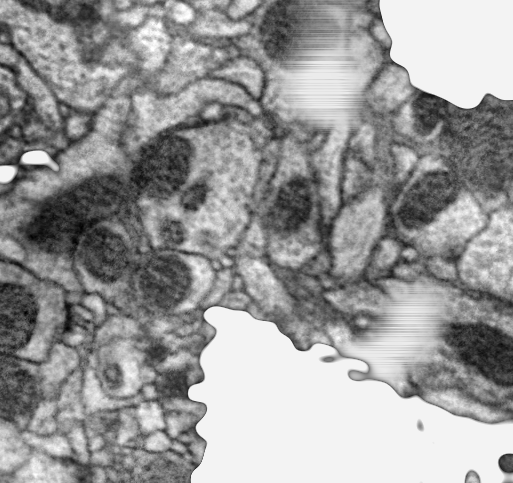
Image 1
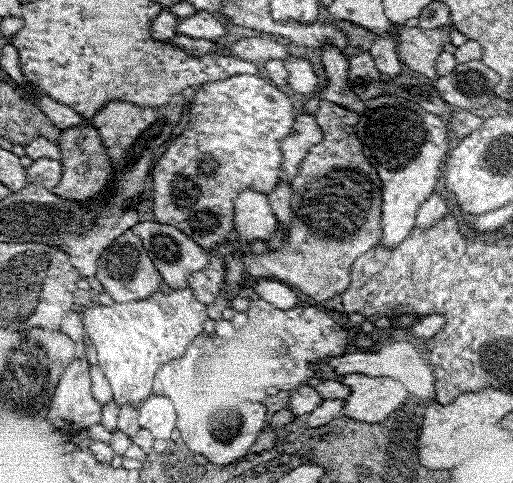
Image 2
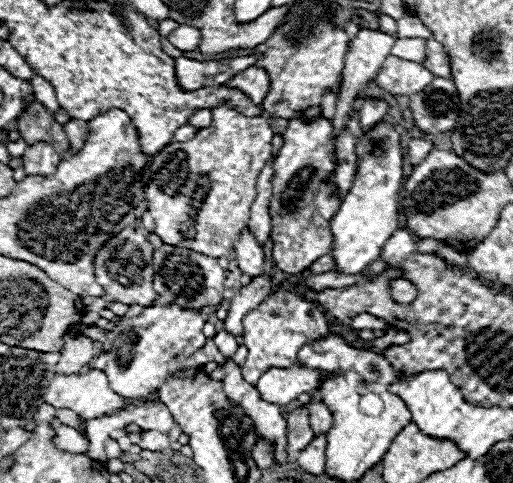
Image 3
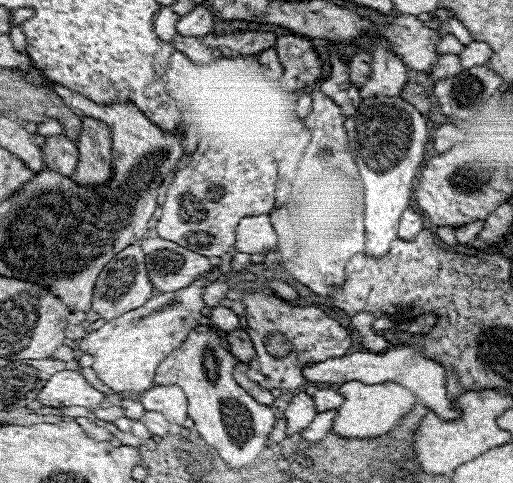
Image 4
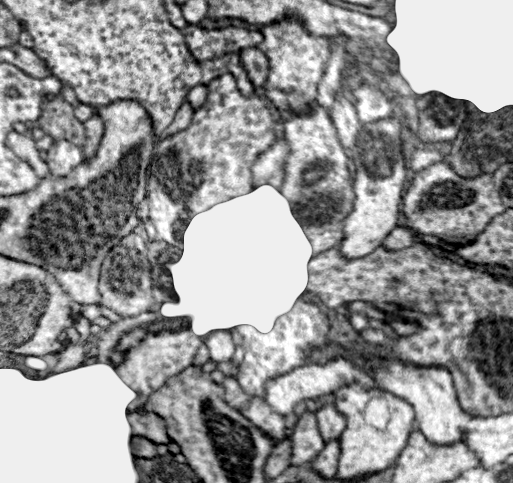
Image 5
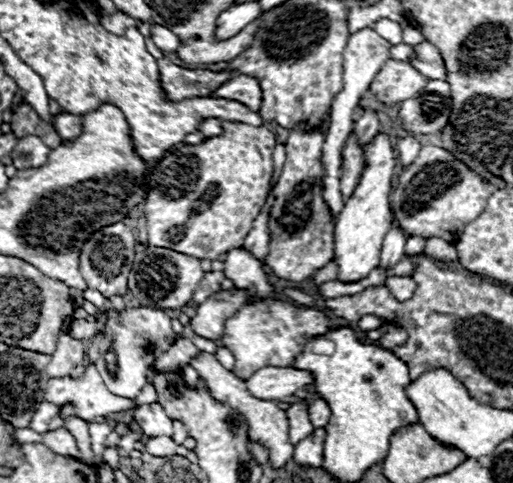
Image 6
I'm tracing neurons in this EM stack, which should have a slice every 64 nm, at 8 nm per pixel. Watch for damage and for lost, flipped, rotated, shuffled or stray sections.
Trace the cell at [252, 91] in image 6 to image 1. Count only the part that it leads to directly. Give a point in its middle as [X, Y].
[243, 71]

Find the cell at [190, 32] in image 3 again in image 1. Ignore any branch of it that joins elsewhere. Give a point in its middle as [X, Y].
[179, 13]

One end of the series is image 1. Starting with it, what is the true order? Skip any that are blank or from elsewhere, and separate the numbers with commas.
1, 6, 3, 5, 4, 2

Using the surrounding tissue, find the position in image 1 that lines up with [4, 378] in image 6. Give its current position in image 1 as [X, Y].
[0, 384]

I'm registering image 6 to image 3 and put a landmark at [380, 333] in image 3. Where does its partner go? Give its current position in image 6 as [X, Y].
[385, 331]

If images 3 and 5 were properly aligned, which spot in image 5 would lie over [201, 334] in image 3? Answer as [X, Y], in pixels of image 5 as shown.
[193, 341]

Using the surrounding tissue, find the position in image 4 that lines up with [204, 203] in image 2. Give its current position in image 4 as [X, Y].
[211, 223]

